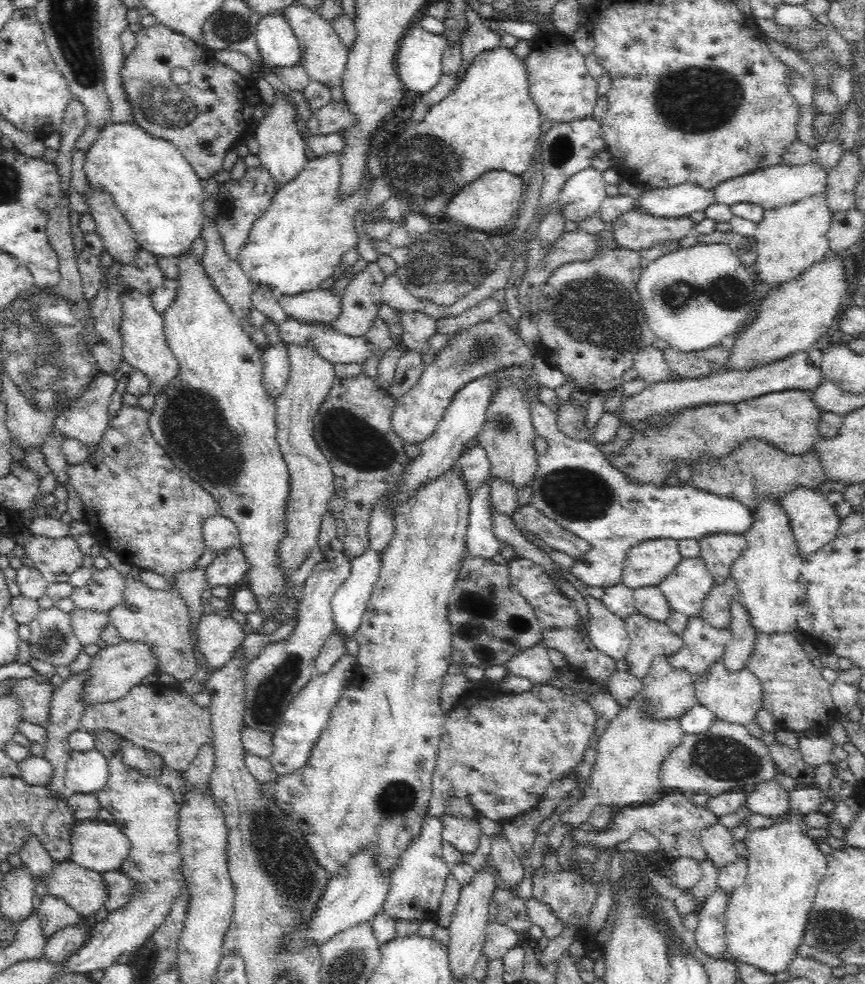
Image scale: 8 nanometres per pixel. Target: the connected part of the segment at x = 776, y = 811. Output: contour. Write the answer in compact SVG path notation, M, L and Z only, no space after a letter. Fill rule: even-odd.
M764 781L755 786L746 803L751 813L776 817L789 807L789 793L775 781Z

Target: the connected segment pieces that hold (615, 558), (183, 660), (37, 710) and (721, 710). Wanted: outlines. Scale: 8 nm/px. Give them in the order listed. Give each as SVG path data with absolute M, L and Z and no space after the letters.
M530 387L523 390L535 433L548 442L548 452L537 460L538 468L532 484L533 498L530 504L546 519L590 544L588 552L582 558L574 559L574 564L568 572L580 582L584 582L586 586L604 587L602 602L606 609L618 618L624 619L636 612L633 589L621 583L624 558L633 546L648 540L672 539L678 542L680 554L683 557L698 557L698 539L714 533L736 533L738 536L743 536L751 528L752 510L732 499L702 492L698 488L683 485L681 487L648 485L626 477L626 474L613 466L613 462L606 458L598 447L592 446L588 441L576 442L560 432L556 424L557 412L542 403L536 393L537 391Z
M101 545L101 555L108 560L110 566L116 567L124 579L122 602L108 612L109 622L115 626L123 641L141 642L154 648L158 656L158 666L161 672L166 672L179 680L188 680L201 662L194 651L190 639L190 610L184 598L175 590L153 590L139 579L130 575L131 565L123 563L119 555L112 553L108 547Z
M34 678L16 679L8 692L19 698L21 717L38 726L50 723L50 706L53 700L53 686Z
M721 661L708 665L702 676L698 676L698 680L695 681L695 696L697 704L711 710L715 720L725 720L742 726L752 723L758 710L763 706L763 690L757 676L754 676L747 667L734 672L726 668Z

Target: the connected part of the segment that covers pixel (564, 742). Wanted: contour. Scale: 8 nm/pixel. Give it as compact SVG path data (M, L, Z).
M537 683L528 692L521 692L515 695L510 694L507 696L492 696L486 688L484 688L484 690L472 690L472 694L468 694L464 700L460 700L460 704L458 704L456 708L454 707L452 712L445 714L443 722L441 744L439 745L437 762L432 776L432 794L427 808L427 815L430 815L431 818L438 818L444 815L446 810L445 802L448 802L448 798L454 796L456 798L468 799L474 809L480 812L482 816L497 823L520 817L525 812L534 810L535 805L540 803L544 798L544 791L554 780L564 777L572 769L577 770L577 765L581 761L585 762L589 759L591 752L590 738L595 734L594 724L596 724L596 720L598 720L596 711L583 700L580 694L567 694L563 688L559 689L553 685L544 685L543 683Z

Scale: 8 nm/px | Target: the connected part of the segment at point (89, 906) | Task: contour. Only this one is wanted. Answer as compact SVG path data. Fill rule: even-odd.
M68 860L62 863L54 863L51 873L43 880L48 895L63 900L70 908L79 915L89 916L96 910L104 907L109 898L108 883L99 872L88 870Z

